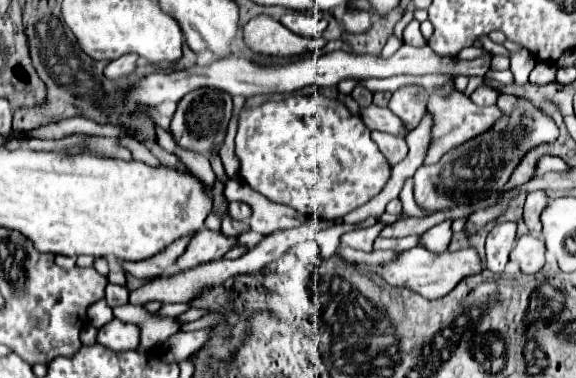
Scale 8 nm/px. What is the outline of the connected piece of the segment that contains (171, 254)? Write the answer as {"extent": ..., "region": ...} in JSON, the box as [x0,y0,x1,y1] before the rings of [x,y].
{"extent":[122,235,194,279],"region":[[[186,235],[182,239],[176,239],[174,243],[170,243],[172,247],[166,247],[166,251],[160,251],[158,255],[150,257],[150,259],[142,259],[138,263],[122,263],[122,269],[132,273],[134,277],[146,279],[146,277],[160,277],[164,271],[172,269],[176,259],[186,251],[190,239],[194,235]]]}

